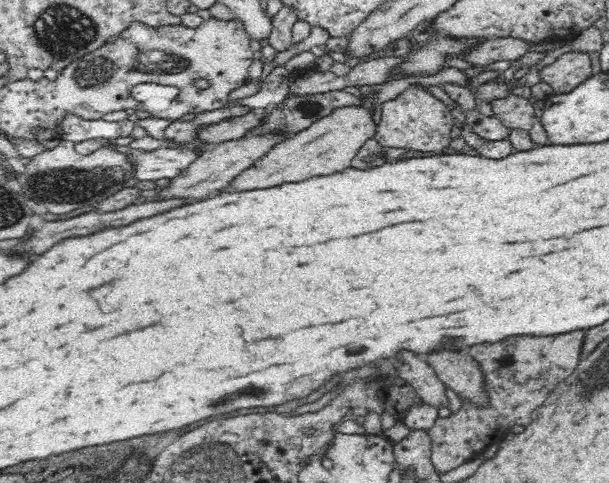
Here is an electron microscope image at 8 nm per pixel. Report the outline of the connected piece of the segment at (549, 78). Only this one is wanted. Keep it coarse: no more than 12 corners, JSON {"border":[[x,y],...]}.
{"border":[[572,51],[537,72],[556,93],[590,78],[587,53]]}

